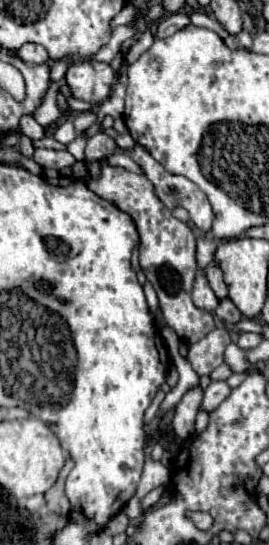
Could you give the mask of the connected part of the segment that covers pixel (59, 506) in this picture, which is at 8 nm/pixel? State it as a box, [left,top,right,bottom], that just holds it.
[45,458,73,516]

